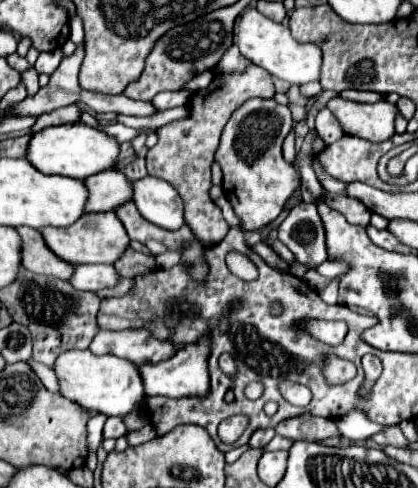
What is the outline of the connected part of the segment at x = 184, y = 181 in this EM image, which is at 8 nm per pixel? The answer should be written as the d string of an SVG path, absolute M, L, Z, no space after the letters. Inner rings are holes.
M250 65L244 73L228 73L216 75L214 81L192 95L190 101L190 117L172 121L158 131L158 143L146 155L148 175L168 181L184 199L184 217L186 225L194 231L194 235L204 241L208 247L222 241L228 233L230 225L224 221L220 207L210 199L208 191L212 187L210 165L214 153L220 143L220 135L224 125L228 123L234 109L238 109L250 97L272 97L274 85L270 73L258 65Z

